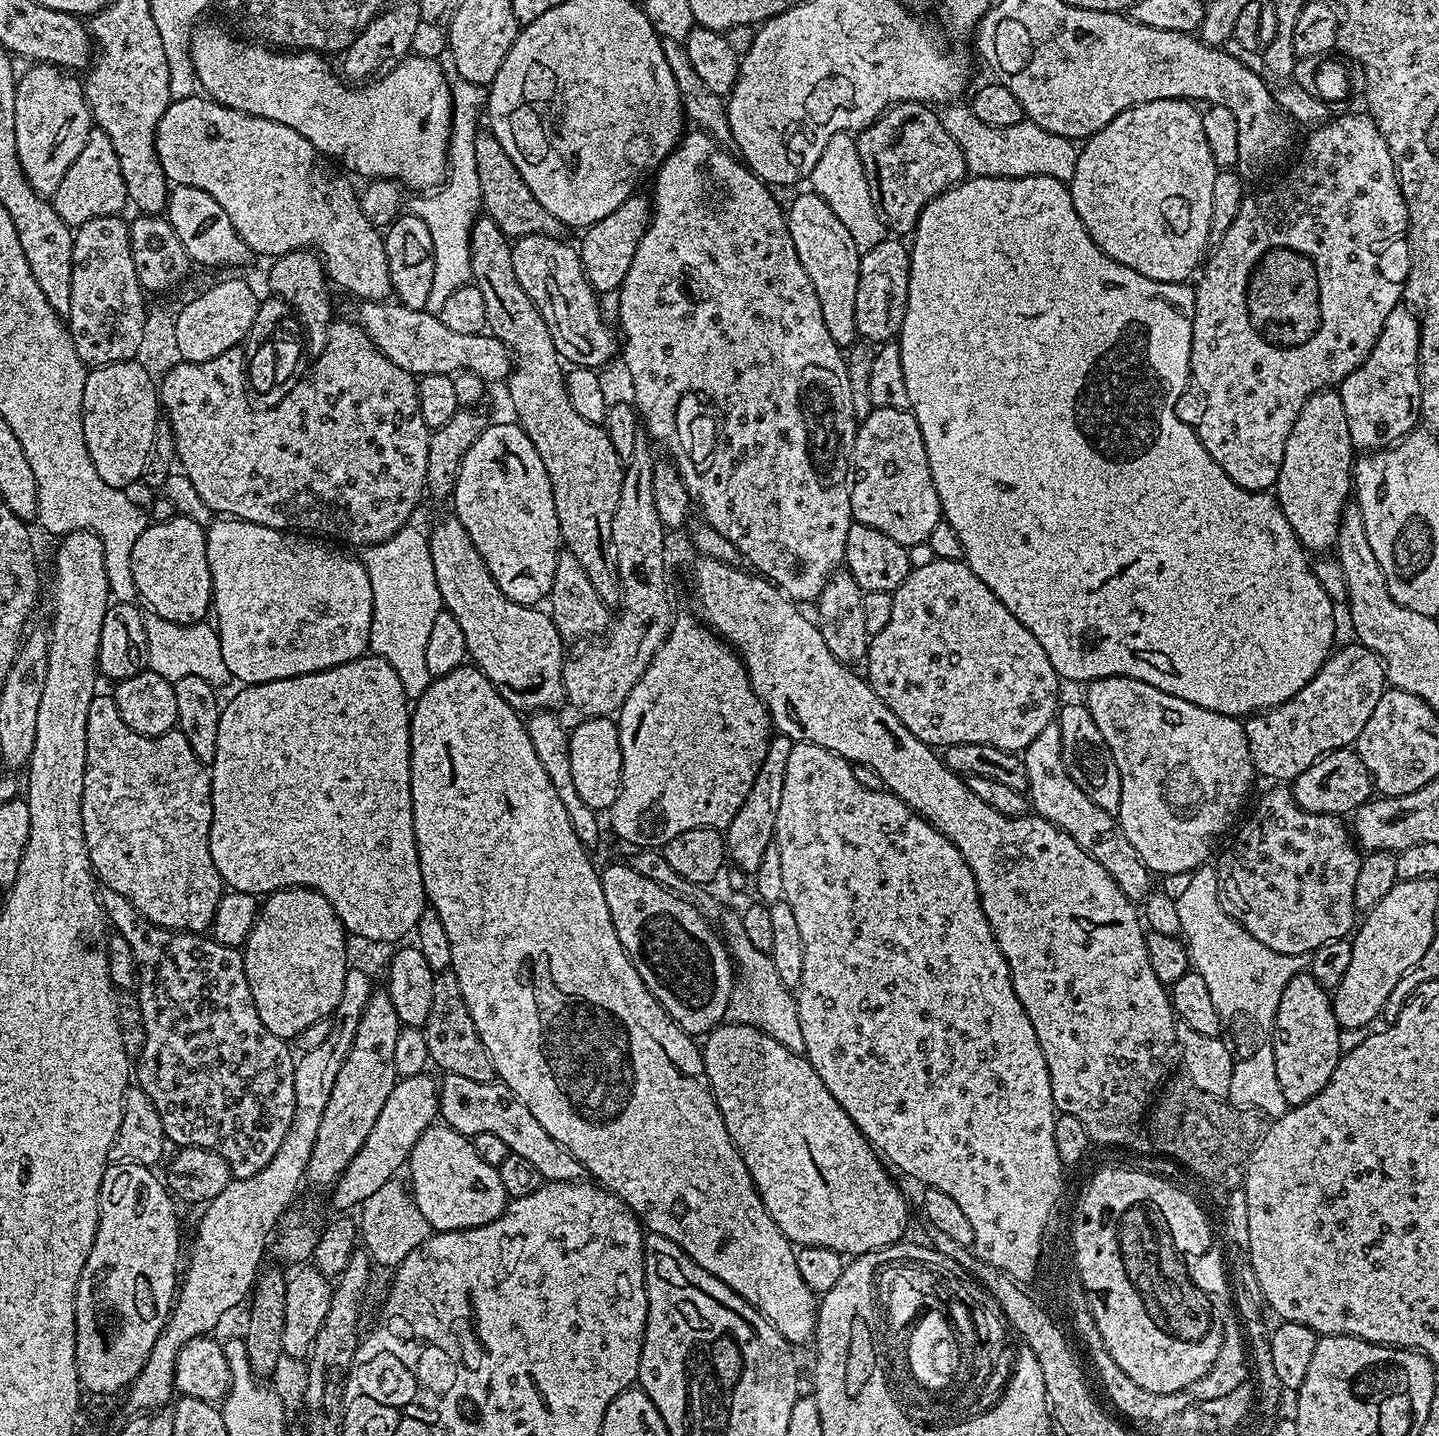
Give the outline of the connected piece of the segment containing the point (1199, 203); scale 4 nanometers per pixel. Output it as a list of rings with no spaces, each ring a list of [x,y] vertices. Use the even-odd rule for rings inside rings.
[[[1187,99],[1160,100],[1136,105],[1122,114],[1118,114],[1118,118],[1114,118],[1114,122],[1102,126],[1102,130],[1098,130],[1093,136],[1083,141],[1076,157],[1078,158],[1078,166],[1074,178],[1070,182],[1072,201],[1078,218],[1086,226],[1093,242],[1114,262],[1118,262],[1130,270],[1138,270],[1138,274],[1142,274],[1146,278],[1154,278],[1154,282],[1182,284],[1191,281],[1191,276],[1197,275],[1198,269],[1205,259],[1206,249],[1209,247],[1208,240],[1210,241],[1212,236],[1210,198],[1214,191],[1214,178],[1218,171],[1214,162],[1214,154],[1210,154],[1210,146],[1206,143],[1206,130],[1202,130],[1201,109]]]

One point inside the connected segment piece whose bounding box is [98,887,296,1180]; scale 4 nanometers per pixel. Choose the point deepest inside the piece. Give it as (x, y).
(219, 1080)

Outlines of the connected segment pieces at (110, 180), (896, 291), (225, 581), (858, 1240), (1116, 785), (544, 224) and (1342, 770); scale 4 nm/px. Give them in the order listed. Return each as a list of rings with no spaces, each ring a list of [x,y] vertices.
[[[93,127],[86,138],[86,146],[82,146],[82,154],[74,158],[70,170],[62,178],[58,190],[50,198],[58,218],[75,230],[91,219],[103,216],[115,216],[123,213],[124,204],[129,203],[126,182],[122,178],[122,170],[118,166],[118,154],[110,143],[110,138],[103,130]]]
[[[899,239],[880,241],[868,253],[861,255],[858,266],[858,299],[854,301],[854,318],[857,333],[865,341],[879,346],[892,342],[900,335],[908,301],[908,275],[912,261],[909,249],[899,244]]]
[[[216,518],[206,528],[206,558],[210,566],[210,578],[212,579],[212,608],[214,609],[214,616],[216,612],[216,620],[214,619],[214,627],[219,632],[221,640],[221,648],[223,661],[226,662],[226,667],[233,681],[241,680],[241,685],[247,686],[250,684],[261,684],[262,682],[274,682],[275,680],[285,680],[286,678],[294,678],[302,674],[310,674],[311,672],[321,672],[327,668],[334,666],[342,666],[346,662],[356,660],[360,656],[365,655],[369,651],[368,639],[370,638],[370,626],[372,625],[372,615],[374,614],[374,590],[370,590],[370,574],[366,574],[363,563],[359,559],[356,560],[352,556],[347,556],[344,552],[339,552],[336,548],[327,548],[325,541],[320,538],[313,538],[308,534],[297,534],[292,530],[284,530],[278,528],[271,528],[270,526],[258,526],[251,524],[245,520],[237,520],[235,518]]]
[[[727,1022],[717,1024],[703,1037],[702,1051],[704,1073],[708,1079],[708,1085],[712,1088],[712,1097],[716,1100],[718,1110],[726,1122],[726,1130],[730,1134],[732,1145],[738,1150],[742,1162],[746,1162],[746,1170],[762,1198],[762,1206],[766,1206],[766,1214],[770,1214],[770,1218],[774,1218],[778,1230],[782,1230],[782,1234],[786,1234],[786,1238],[791,1240],[793,1245],[826,1246],[851,1258],[867,1252],[877,1252],[879,1248],[888,1248],[891,1244],[901,1243],[905,1239],[904,1227],[908,1224],[908,1204],[904,1201],[899,1186],[892,1181],[893,1173],[882,1163],[882,1157],[872,1147],[872,1143],[860,1133],[858,1126],[850,1118],[850,1114],[846,1114],[846,1110],[842,1110],[842,1106],[838,1106],[838,1102],[834,1102],[834,1094],[830,1094],[830,1090],[826,1090],[822,1078],[818,1078],[818,1074],[814,1070],[814,1066],[810,1066],[807,1056],[792,1052],[786,1046],[782,1046],[782,1042],[778,1042],[770,1034],[766,1034],[754,1026]]]
[[[1065,703],[1058,712],[1058,723],[1062,734],[1062,762],[1066,766],[1066,774],[1074,778],[1078,790],[1094,802],[1094,806],[1102,806],[1102,810],[1113,814],[1120,811],[1122,798],[1122,782],[1118,774],[1118,766],[1110,754],[1110,746],[1106,746],[1106,738],[1094,726],[1094,718],[1083,703]]]
[[[491,134],[477,135],[474,142],[474,158],[478,162],[478,182],[480,183],[480,198],[482,201],[483,211],[502,230],[505,236],[509,238],[519,238],[522,236],[559,236],[563,237],[566,232],[566,225],[534,194],[530,194],[530,186],[520,176],[520,171],[510,162],[510,154],[502,150],[502,142],[494,138]]]
[[[1339,748],[1321,760],[1316,760],[1310,770],[1302,770],[1302,774],[1291,781],[1290,791],[1302,810],[1341,818],[1347,817],[1347,812],[1348,815],[1355,813],[1357,808],[1368,803],[1374,796],[1370,770],[1352,748]]]

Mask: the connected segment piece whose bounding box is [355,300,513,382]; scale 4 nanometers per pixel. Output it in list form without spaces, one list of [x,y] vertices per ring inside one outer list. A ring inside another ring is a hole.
[[[365,300],[357,305],[355,319],[376,344],[377,350],[386,354],[386,358],[390,358],[390,362],[394,362],[394,366],[402,366],[402,370],[412,373],[417,378],[426,374],[452,376],[457,372],[473,372],[485,382],[492,382],[492,380],[504,382],[507,381],[508,374],[512,371],[512,353],[496,336],[478,332],[457,334],[454,330],[450,330],[450,326],[446,326],[446,322],[440,320],[437,313],[427,310],[410,310],[399,302]]]

